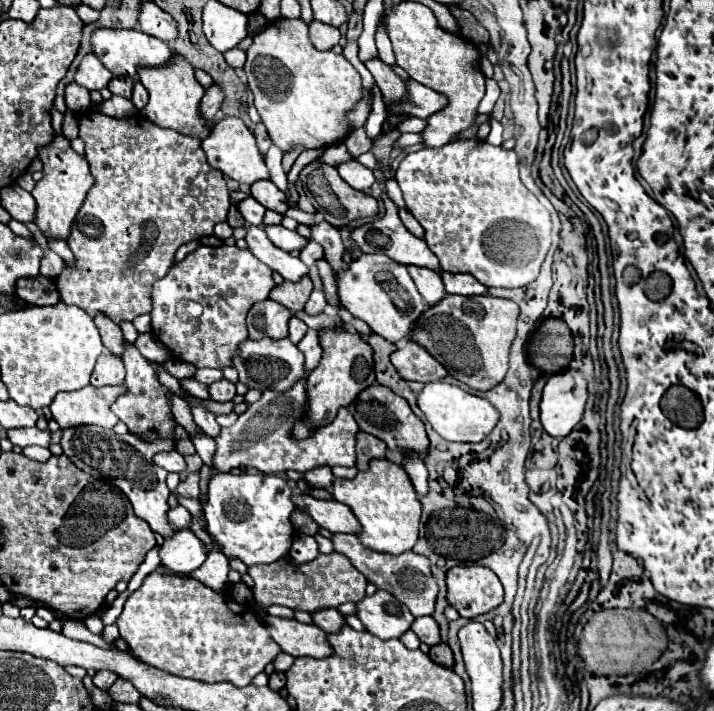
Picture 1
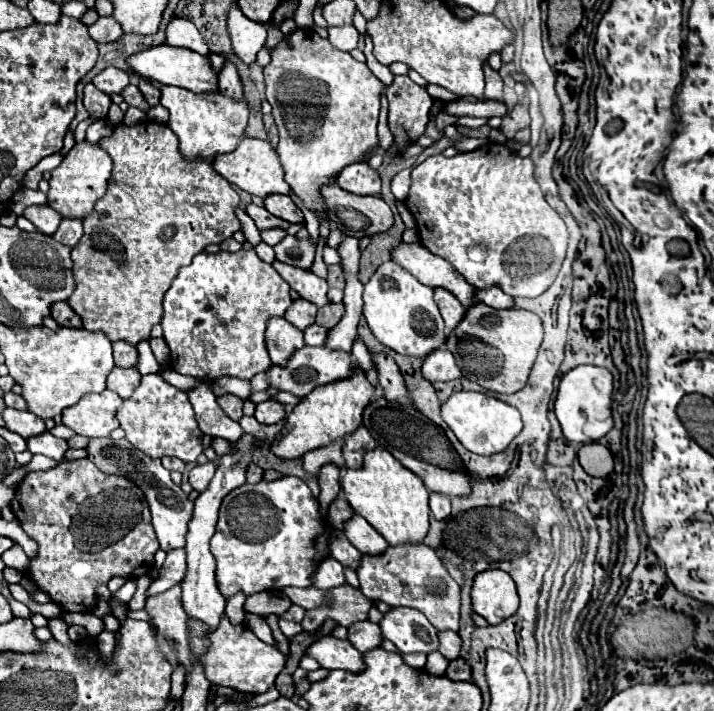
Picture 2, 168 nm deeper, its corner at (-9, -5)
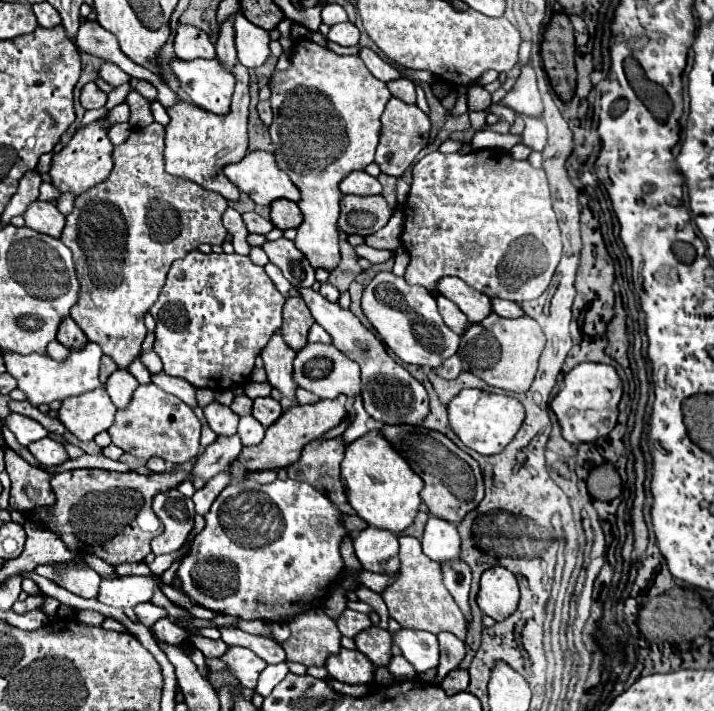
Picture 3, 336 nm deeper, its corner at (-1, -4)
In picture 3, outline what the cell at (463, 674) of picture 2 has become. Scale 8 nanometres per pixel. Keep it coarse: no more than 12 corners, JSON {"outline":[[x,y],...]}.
{"outline":[[453,669],[443,681],[447,695],[465,691],[467,669]]}

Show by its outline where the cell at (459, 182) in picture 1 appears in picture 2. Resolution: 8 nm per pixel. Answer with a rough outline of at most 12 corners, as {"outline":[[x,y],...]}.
{"outline":[[489,142],[413,168],[419,242],[537,298],[567,252],[531,158]]}

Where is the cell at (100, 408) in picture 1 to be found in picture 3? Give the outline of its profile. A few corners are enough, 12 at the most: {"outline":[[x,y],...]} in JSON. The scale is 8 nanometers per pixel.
{"outline":[[103,387],[61,403],[57,419],[81,441],[113,425]]}

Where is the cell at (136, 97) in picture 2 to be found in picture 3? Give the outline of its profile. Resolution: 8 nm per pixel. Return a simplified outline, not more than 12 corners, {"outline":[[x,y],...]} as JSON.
{"outline":[[135,89],[125,103],[131,107],[129,123],[147,127],[153,123],[149,101]]}

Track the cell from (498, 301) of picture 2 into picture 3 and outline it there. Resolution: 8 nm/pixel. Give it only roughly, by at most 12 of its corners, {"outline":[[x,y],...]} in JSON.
{"outline":[[491,299],[493,313],[501,317],[525,315],[517,303]]}

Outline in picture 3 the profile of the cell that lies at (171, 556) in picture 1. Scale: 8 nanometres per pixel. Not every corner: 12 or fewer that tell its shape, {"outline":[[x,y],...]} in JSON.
{"outline":[[159,577],[103,579],[97,599],[111,607],[151,601]]}

